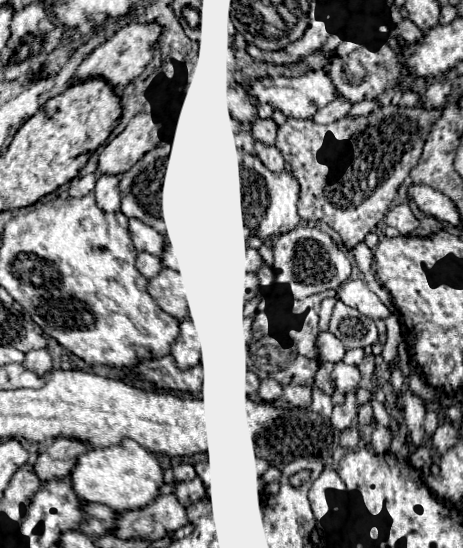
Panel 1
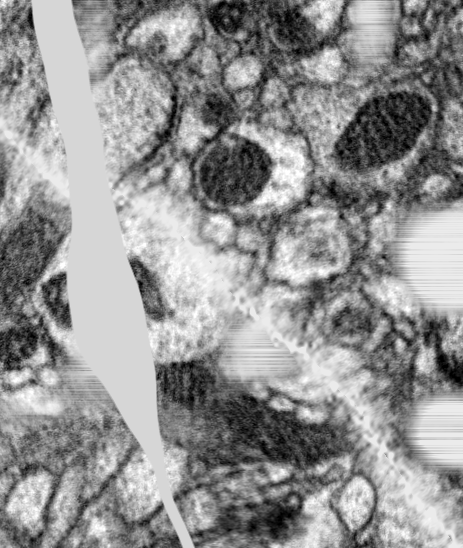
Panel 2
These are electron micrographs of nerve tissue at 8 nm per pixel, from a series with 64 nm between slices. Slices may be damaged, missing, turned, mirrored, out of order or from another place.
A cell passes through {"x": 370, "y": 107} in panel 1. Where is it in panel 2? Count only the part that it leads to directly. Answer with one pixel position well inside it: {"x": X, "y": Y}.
{"x": 394, "y": 74}

